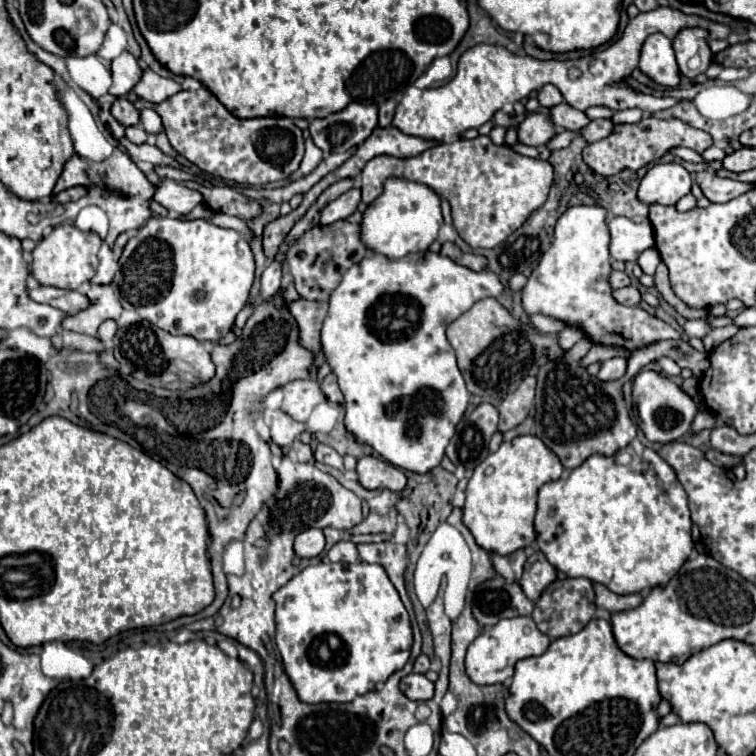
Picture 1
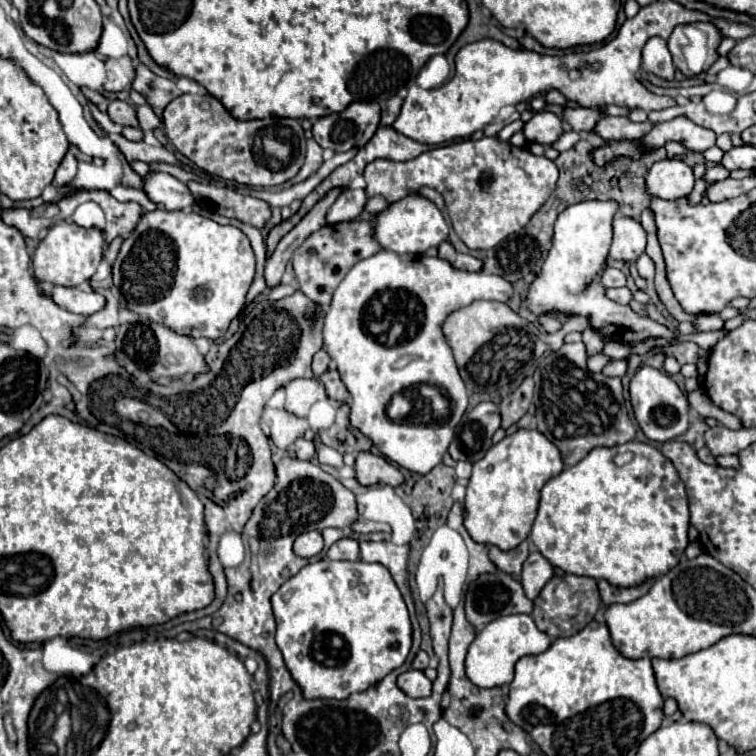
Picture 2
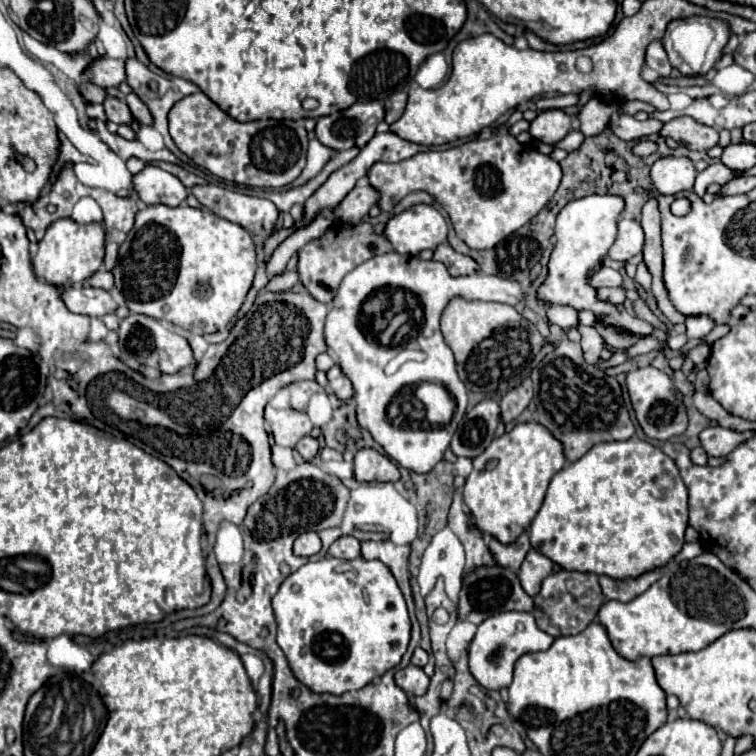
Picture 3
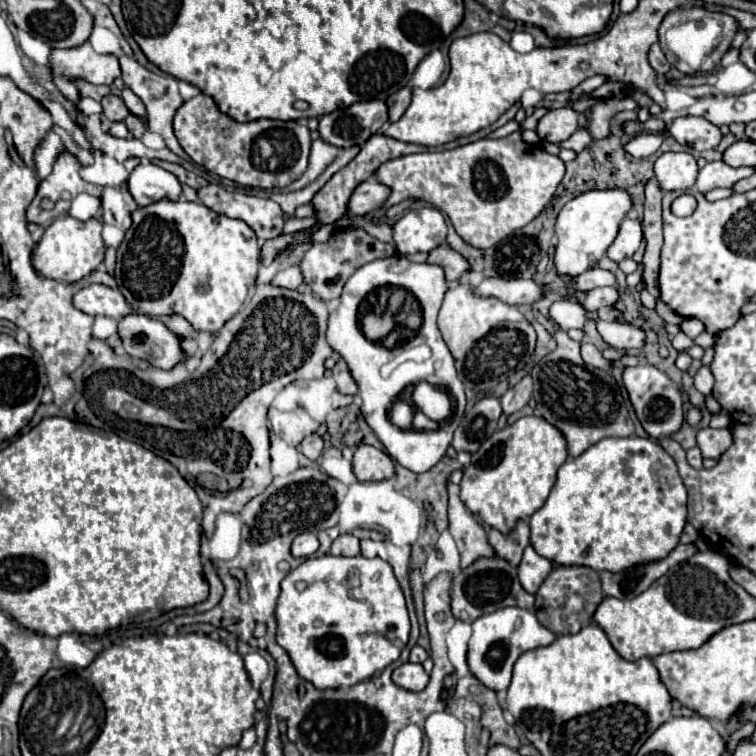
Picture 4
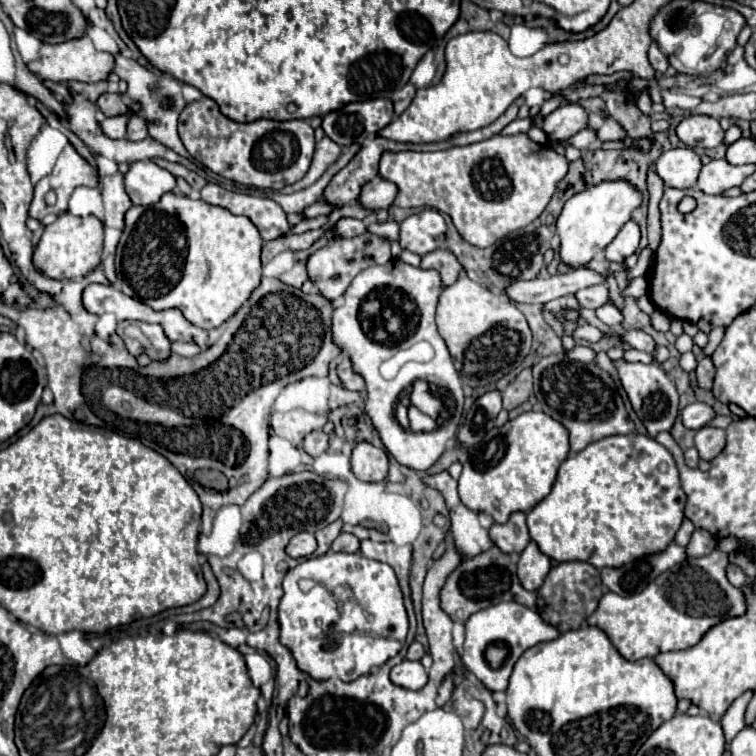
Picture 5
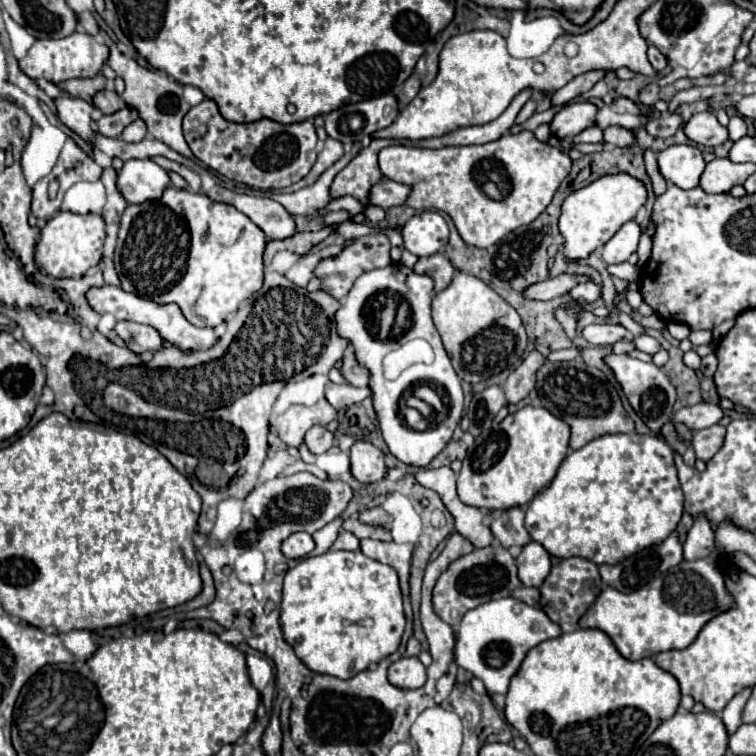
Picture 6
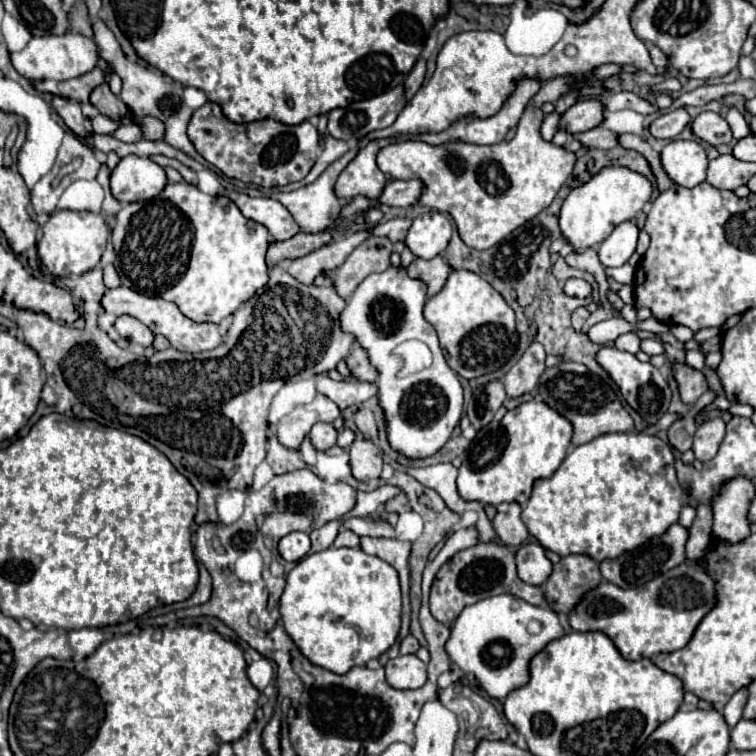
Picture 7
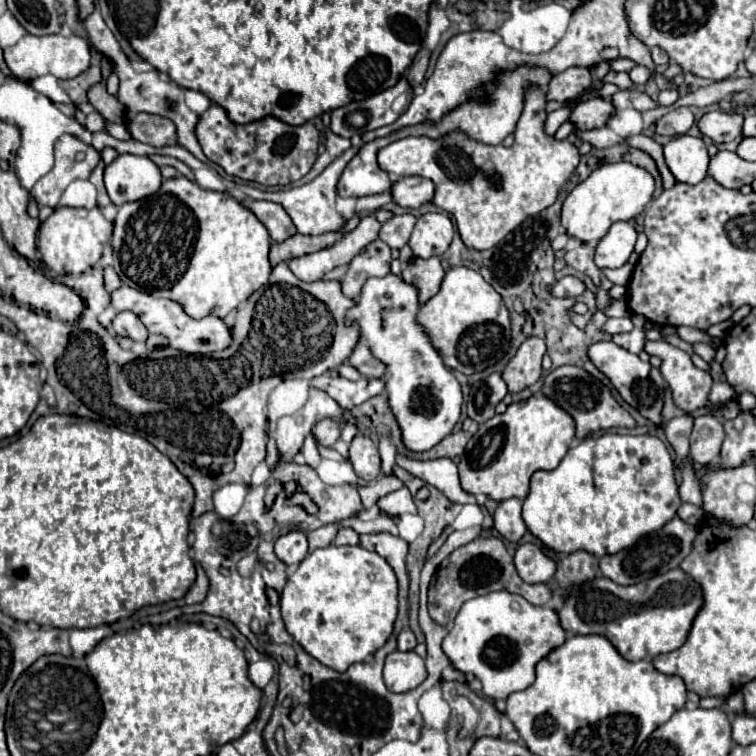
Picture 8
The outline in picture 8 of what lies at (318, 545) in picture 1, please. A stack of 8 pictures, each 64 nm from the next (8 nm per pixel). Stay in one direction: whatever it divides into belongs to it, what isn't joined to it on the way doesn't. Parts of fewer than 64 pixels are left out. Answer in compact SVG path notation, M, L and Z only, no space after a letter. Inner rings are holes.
M288 532L280 536L274 544L274 554L284 562L284 564L300 564L306 554L308 554L308 540L304 532Z

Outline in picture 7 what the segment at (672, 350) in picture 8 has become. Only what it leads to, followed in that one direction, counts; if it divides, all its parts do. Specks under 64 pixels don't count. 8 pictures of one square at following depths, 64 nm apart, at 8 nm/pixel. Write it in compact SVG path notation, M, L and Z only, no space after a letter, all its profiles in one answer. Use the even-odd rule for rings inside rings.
M654 338L654 340L642 340L642 350L648 356L656 356L656 354L664 354L666 352L664 346L662 346L662 342L658 338ZM676 362L674 368L672 368L672 378L676 380L678 384L678 390L680 390L680 400L684 404L694 404L706 390L708 390L708 380L706 376L688 366L686 362Z

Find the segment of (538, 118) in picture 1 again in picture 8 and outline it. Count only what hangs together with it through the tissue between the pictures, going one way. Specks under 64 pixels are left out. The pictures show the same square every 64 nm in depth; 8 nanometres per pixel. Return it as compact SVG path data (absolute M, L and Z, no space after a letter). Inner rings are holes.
M592 96L588 100L582 100L572 110L570 122L574 122L578 130L592 130L592 128L602 128L612 114L614 114L614 106L610 100Z

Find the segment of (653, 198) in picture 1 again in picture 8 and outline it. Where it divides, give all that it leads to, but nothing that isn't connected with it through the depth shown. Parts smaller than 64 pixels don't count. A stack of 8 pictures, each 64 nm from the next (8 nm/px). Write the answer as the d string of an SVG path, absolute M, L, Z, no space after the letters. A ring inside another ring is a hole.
M676 136L664 146L666 164L674 178L684 184L698 184L708 170L706 142L696 136Z

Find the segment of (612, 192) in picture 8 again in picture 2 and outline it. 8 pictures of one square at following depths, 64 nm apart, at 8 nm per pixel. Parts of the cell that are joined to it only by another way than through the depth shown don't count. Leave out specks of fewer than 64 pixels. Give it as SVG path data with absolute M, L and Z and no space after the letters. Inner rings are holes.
M584 200L568 206L558 214L554 224L554 242L544 260L542 274L530 284L528 290L528 308L534 314L544 312L566 312L566 314L586 314L590 318L590 326L596 328L602 336L610 340L624 340L624 344L632 344L646 338L672 338L676 336L666 326L638 316L630 310L630 306L616 304L606 298L604 286L600 284L600 276L606 268L606 256L612 242L612 218L618 212L618 202L614 200Z

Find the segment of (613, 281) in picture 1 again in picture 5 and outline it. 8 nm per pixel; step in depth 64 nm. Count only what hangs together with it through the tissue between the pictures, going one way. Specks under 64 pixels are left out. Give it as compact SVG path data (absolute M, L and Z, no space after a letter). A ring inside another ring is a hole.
M586 268L568 270L566 274L556 274L550 278L534 278L526 282L514 282L506 294L516 302L534 302L534 304L546 304L554 298L574 294L580 288L588 288L594 284L604 282L604 278Z

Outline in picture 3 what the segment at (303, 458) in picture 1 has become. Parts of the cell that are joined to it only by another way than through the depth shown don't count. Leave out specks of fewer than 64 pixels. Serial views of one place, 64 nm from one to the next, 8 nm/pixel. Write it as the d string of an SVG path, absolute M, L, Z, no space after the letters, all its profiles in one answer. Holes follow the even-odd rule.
M304 436L304 438L296 444L296 450L302 454L304 460L312 462L312 460L316 460L316 456L318 456L318 452L320 452L320 444L318 444L318 440L312 438L312 436Z

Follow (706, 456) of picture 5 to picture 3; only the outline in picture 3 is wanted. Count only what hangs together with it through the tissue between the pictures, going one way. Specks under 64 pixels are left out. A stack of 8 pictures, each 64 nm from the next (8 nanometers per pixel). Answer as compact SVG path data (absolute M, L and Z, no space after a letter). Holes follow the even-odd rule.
M708 426L700 432L700 446L706 450L708 456L728 456L738 444L750 438L754 432L736 432L722 426Z

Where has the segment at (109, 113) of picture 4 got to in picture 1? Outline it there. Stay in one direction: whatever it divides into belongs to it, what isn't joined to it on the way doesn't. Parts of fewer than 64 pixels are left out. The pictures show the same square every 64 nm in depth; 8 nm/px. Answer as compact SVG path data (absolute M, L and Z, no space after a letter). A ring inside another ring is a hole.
M116 98L110 112L122 126L138 126L140 124L140 112L126 98Z

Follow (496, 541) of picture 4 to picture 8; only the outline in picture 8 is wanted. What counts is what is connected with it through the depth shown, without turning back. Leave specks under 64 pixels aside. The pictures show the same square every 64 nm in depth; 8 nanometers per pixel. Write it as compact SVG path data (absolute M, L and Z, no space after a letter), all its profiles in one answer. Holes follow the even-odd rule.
M518 498L502 500L498 504L494 512L494 528L510 542L518 542L524 536L526 524L522 520L522 502Z

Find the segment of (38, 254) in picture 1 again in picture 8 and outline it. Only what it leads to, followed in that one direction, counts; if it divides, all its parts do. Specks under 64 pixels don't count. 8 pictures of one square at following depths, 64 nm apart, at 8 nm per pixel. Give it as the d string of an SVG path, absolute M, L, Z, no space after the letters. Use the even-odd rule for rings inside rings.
M98 206L92 210L86 208L56 208L46 222L40 224L38 234L38 250L42 254L44 264L58 272L58 274L80 274L86 268L94 266L106 242L110 242L112 236L112 222L108 222Z

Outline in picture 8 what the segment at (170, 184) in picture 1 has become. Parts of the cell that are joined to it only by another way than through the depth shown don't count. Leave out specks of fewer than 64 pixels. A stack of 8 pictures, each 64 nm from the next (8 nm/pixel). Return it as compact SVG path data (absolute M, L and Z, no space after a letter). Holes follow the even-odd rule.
M120 154L104 170L104 186L116 206L152 196L160 184L160 168L150 158Z

